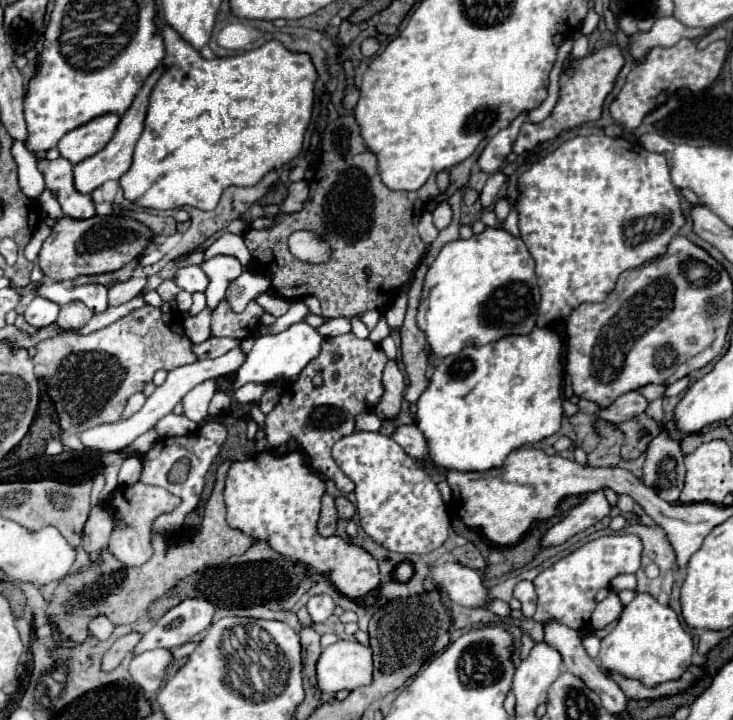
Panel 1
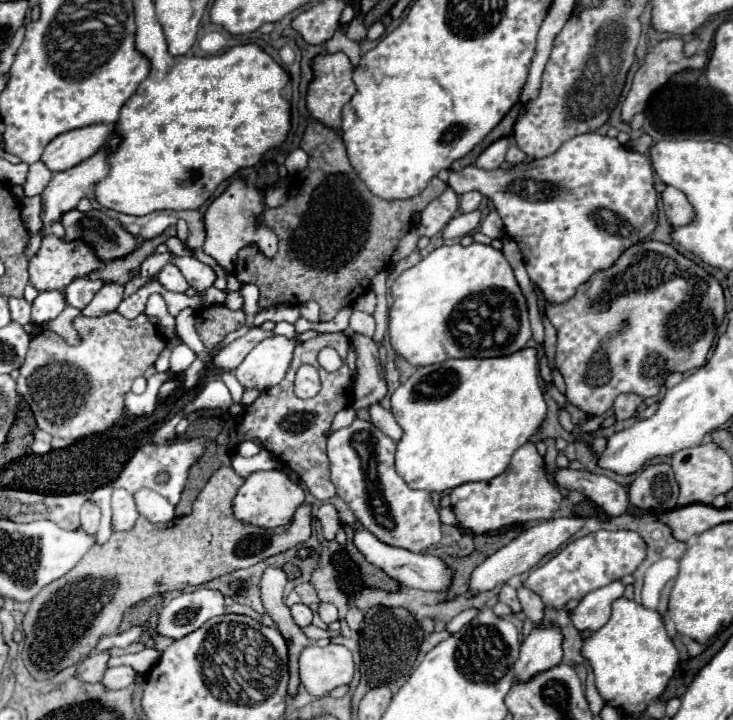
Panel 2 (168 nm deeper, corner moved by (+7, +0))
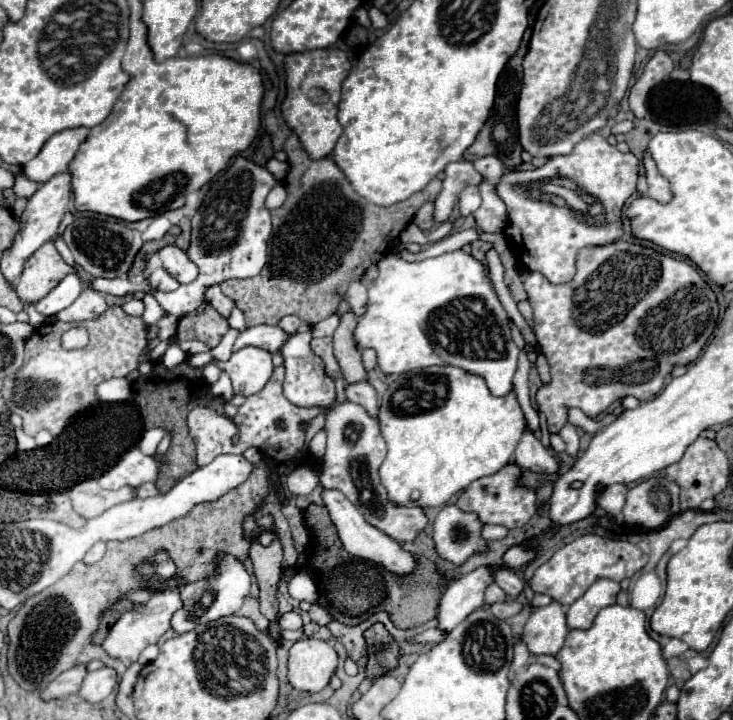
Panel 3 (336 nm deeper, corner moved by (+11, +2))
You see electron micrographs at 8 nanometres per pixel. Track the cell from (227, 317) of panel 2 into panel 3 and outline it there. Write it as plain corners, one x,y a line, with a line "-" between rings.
202,304
196,312
186,314
178,322
178,338
200,340
208,348
218,346
220,338
228,332
228,320
224,320
210,304

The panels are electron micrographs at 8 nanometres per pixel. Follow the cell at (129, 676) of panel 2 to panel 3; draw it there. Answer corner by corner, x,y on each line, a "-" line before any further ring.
100,668
100,670
94,670
94,672
88,672
82,686
80,686
80,696
90,702
90,704
98,704
102,702
108,694
114,692
118,684
118,676
116,676
116,670
112,668

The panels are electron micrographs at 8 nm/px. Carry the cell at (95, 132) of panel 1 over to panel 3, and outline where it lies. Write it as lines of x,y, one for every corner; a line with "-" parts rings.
70,128
54,134
40,150
36,158
22,166
22,174
38,184
48,182
52,176
68,170
70,160
74,158
80,142
88,136
88,128

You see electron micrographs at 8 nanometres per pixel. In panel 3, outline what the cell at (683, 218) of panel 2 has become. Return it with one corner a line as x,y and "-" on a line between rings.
644,152
642,164
646,168
646,180
648,180
648,196
658,200
658,202
670,202
672,200
672,192
668,186
668,180
664,176
660,176
660,172
656,170
656,164
652,160
652,156
648,152

